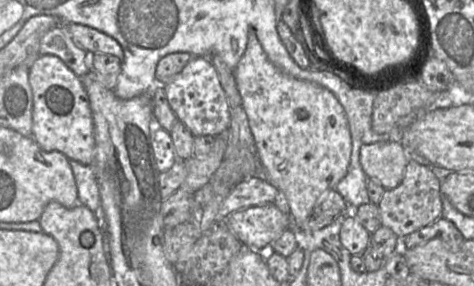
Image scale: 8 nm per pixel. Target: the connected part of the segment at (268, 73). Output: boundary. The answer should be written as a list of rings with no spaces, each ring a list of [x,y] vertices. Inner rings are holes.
[[[250,29],[246,51],[233,74],[255,140],[261,174],[277,187],[281,199],[290,209],[294,228],[301,229],[300,225],[305,225],[313,214],[317,199],[324,192],[335,190],[347,174],[352,140],[345,110],[328,89],[310,81],[296,79],[275,66],[265,54],[253,29]]]

